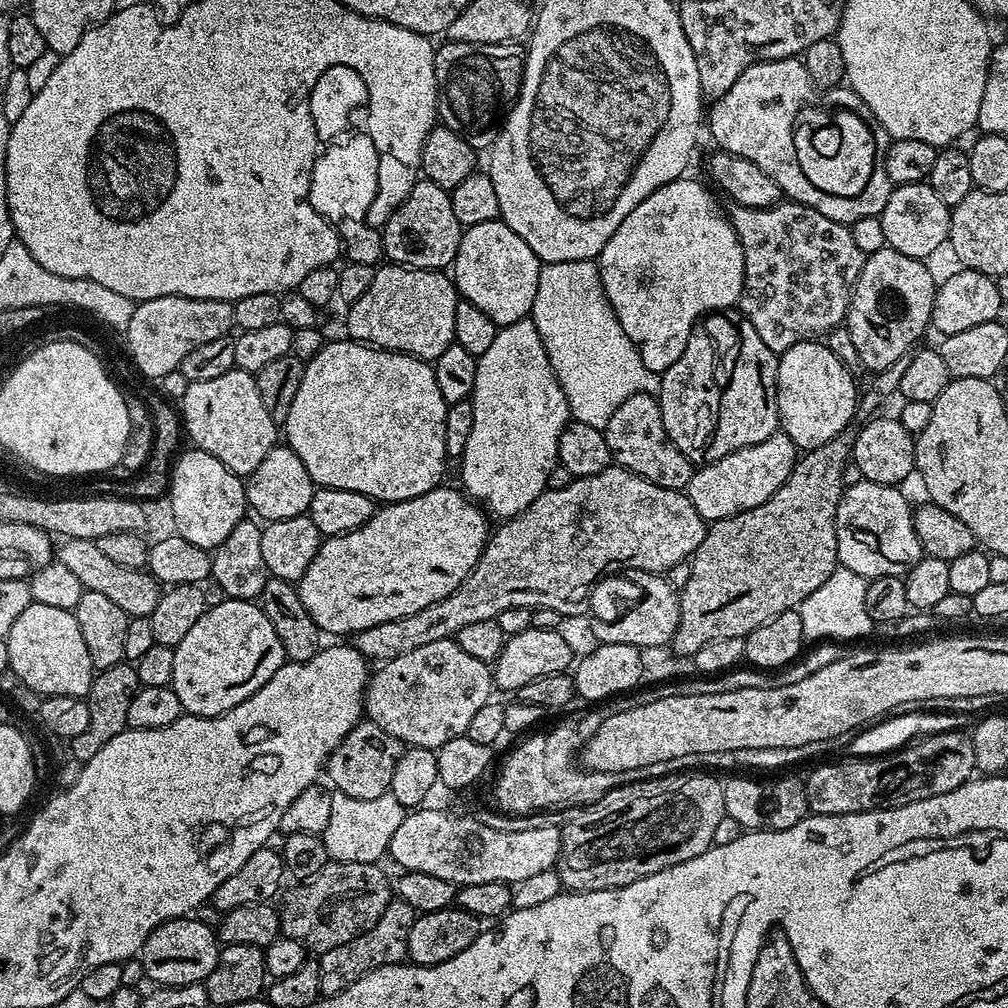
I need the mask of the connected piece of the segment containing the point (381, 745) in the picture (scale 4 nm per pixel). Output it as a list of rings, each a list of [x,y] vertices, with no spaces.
[[[367,718],[361,719],[344,735],[344,740],[328,755],[326,776],[332,779],[331,787],[354,799],[374,799],[390,792],[394,766],[404,753],[405,745],[382,726]]]

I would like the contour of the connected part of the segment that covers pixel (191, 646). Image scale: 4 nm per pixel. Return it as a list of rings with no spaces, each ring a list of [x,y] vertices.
[[[221,599],[221,604],[213,603],[194,622],[194,626],[186,633],[186,638],[176,644],[174,654],[174,674],[171,688],[178,694],[178,702],[182,702],[184,712],[194,716],[220,716],[234,706],[249,700],[255,692],[286,663],[282,650],[282,642],[278,642],[278,634],[259,603],[250,600]]]

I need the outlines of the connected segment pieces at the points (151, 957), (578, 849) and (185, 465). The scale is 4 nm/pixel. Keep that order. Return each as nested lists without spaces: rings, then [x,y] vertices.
[[[195,918],[178,920],[162,920],[160,925],[142,942],[138,959],[144,976],[152,979],[156,986],[177,988],[187,984],[203,984],[204,980],[214,970],[220,957],[222,945],[214,928]]]
[[[685,770],[675,774],[660,774],[657,780],[621,783],[609,789],[604,797],[583,805],[577,811],[580,813],[562,828],[564,872],[559,873],[561,885],[574,892],[624,888],[644,876],[661,872],[663,868],[698,858],[698,854],[712,847],[714,829],[726,814],[723,783],[710,775],[700,770]]]
[[[181,451],[172,466],[170,485],[172,520],[176,523],[175,531],[182,538],[186,538],[186,542],[194,542],[194,546],[214,550],[224,541],[226,534],[230,534],[230,530],[234,530],[234,526],[238,526],[238,522],[245,519],[246,484],[241,477],[234,475],[225,464],[218,462],[218,458],[214,458],[209,452],[191,451]]]

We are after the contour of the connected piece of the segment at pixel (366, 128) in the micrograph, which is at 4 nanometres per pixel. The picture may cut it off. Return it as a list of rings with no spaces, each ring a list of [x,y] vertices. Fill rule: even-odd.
[[[336,60],[336,64],[320,68],[320,76],[316,76],[316,80],[312,80],[312,88],[308,88],[308,120],[312,120],[316,148],[312,148],[312,168],[308,168],[308,192],[304,192],[304,204],[316,212],[324,228],[336,228],[335,222],[324,216],[326,210],[316,208],[312,200],[316,166],[326,166],[332,156],[366,156],[366,160],[380,160],[378,186],[374,186],[372,192],[374,205],[376,200],[380,200],[380,192],[384,189],[384,148],[380,148],[378,132],[372,132],[372,88],[368,88],[364,72],[360,72],[356,64],[347,64],[344,60]]]

